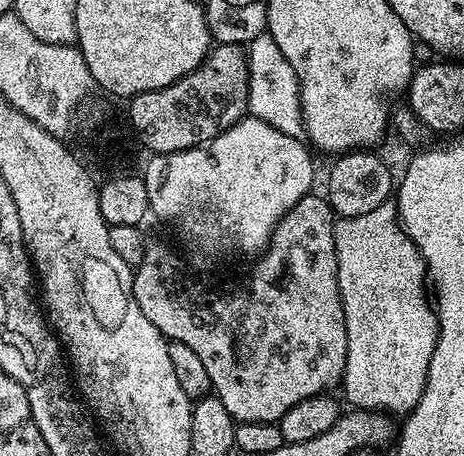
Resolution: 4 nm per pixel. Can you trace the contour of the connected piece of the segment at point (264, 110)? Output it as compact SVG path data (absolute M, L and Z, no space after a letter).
M270 34L253 38L246 45L247 69L249 70L249 86L247 87L247 110L254 119L273 126L273 130L281 130L281 134L289 134L293 138L303 140L303 115L299 109L299 83L293 66L285 59L285 54L273 42Z

